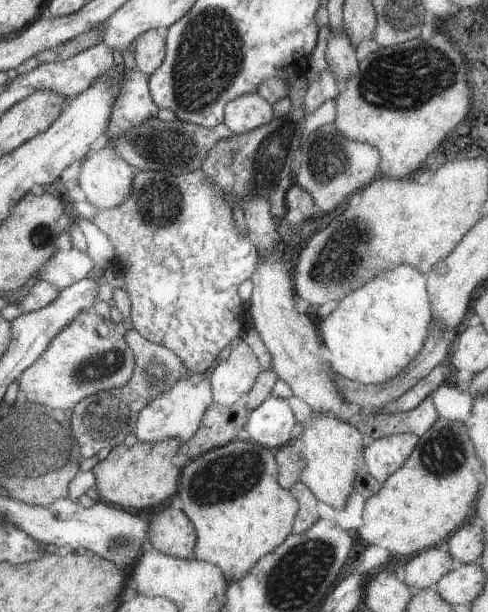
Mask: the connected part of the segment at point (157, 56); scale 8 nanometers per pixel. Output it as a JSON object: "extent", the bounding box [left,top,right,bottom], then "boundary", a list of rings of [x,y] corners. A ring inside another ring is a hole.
{"extent":[135,30,165,77],"boundary":[[[147,30],[135,39],[136,69],[148,77],[160,67],[165,56],[165,39],[158,30]]]}

